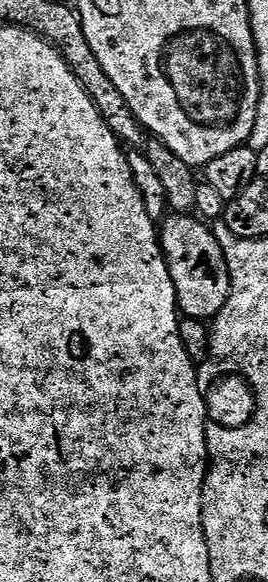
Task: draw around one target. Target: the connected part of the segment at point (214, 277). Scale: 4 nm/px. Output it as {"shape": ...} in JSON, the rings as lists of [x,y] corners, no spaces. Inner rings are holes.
{"shape":[[[172,213],[163,220],[158,234],[164,260],[170,269],[170,281],[174,281],[177,308],[190,319],[215,319],[216,314],[228,305],[232,284],[228,262],[222,253],[222,245],[218,245],[215,230],[191,214]]]}

